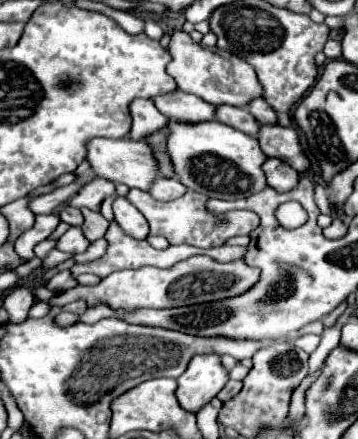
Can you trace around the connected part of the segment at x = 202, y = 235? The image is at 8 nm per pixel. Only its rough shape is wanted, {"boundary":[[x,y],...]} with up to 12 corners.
{"boundary":[[190,190],[158,202],[126,198],[148,220],[149,236],[198,248],[250,234],[258,214],[210,216],[206,196]]}

